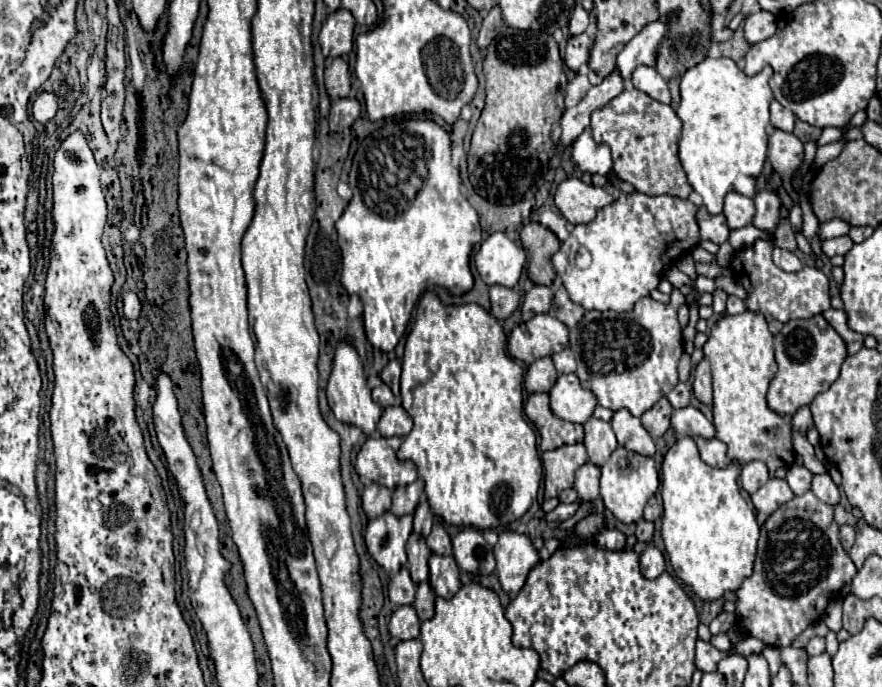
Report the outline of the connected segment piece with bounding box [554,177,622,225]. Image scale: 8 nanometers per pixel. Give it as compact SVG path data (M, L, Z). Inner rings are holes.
M568 177L558 185L554 203L572 225L578 225L592 221L600 207L620 199L620 195L622 193L616 191L612 183L608 189L602 189L596 185L586 185L578 177Z

